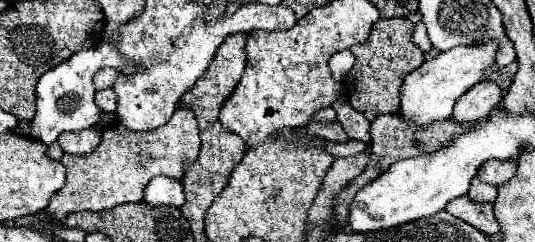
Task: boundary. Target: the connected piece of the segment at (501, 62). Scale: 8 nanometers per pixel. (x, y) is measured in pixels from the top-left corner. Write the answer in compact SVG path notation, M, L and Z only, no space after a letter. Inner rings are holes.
M509 41L509 51L497 51L497 65L499 67L505 67L505 65L513 63L515 59L517 59L517 53L515 53L511 41Z

